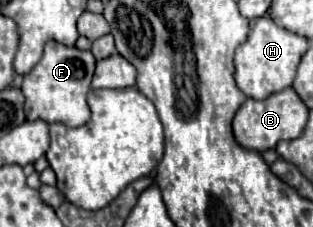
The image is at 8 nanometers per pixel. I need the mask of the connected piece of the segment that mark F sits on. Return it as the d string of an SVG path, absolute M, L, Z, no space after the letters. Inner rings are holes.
M48 41L44 47L44 57L38 65L24 75L22 93L26 97L24 113L28 121L42 119L46 123L64 123L68 127L80 127L90 119L90 107L86 95L90 91L90 81L94 75L94 55L90 51L80 51L76 47L66 47L56 41Z

